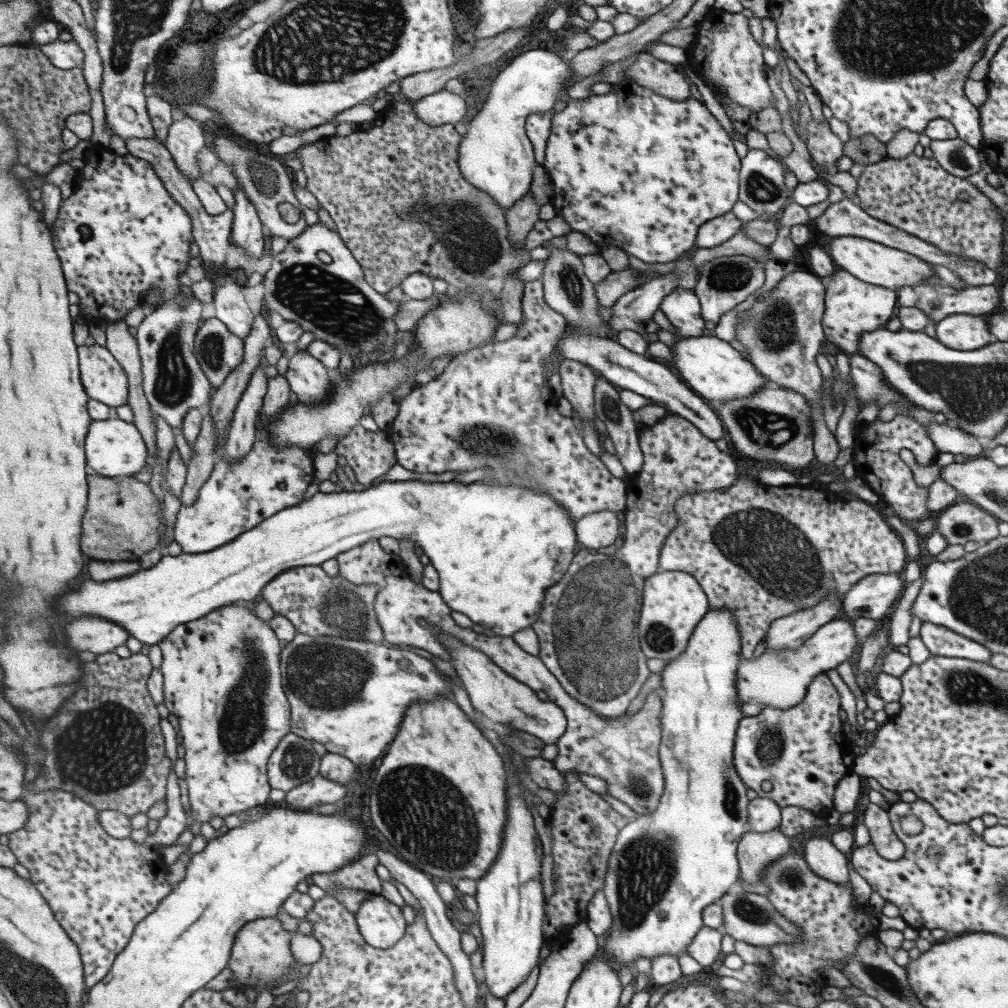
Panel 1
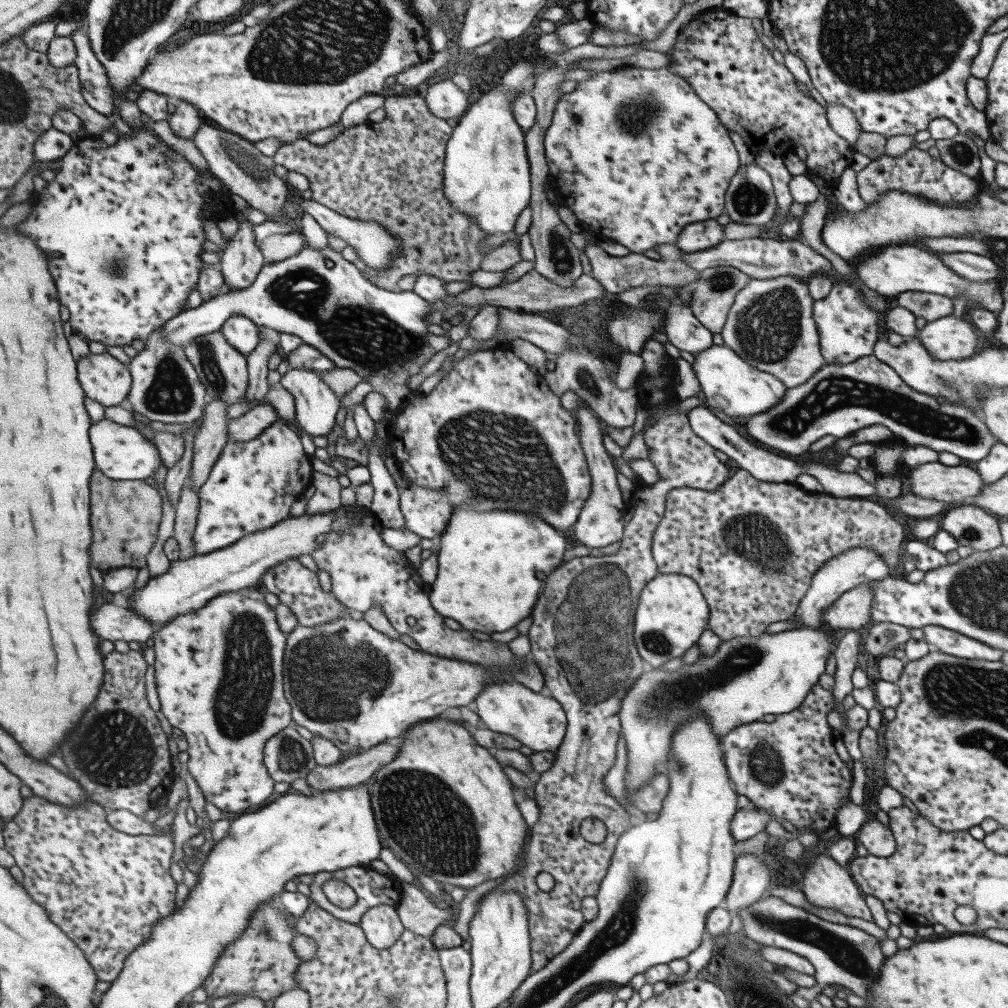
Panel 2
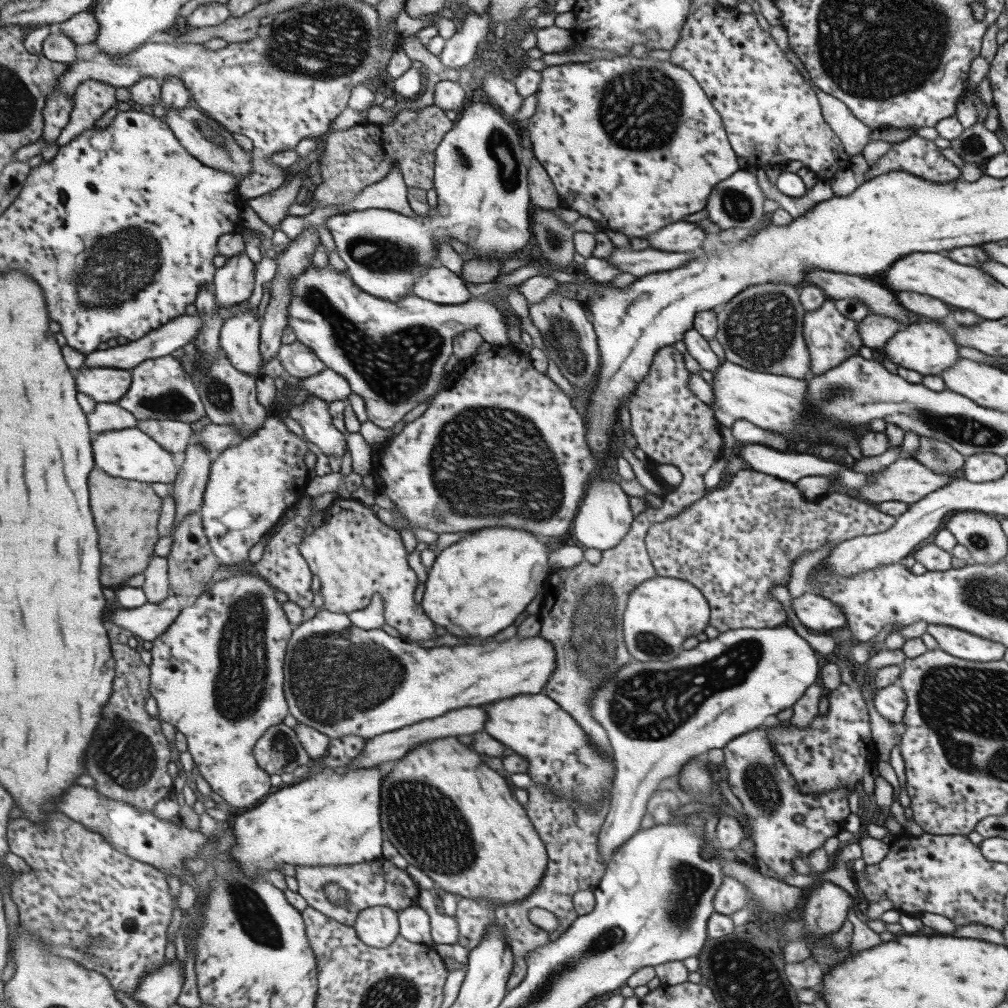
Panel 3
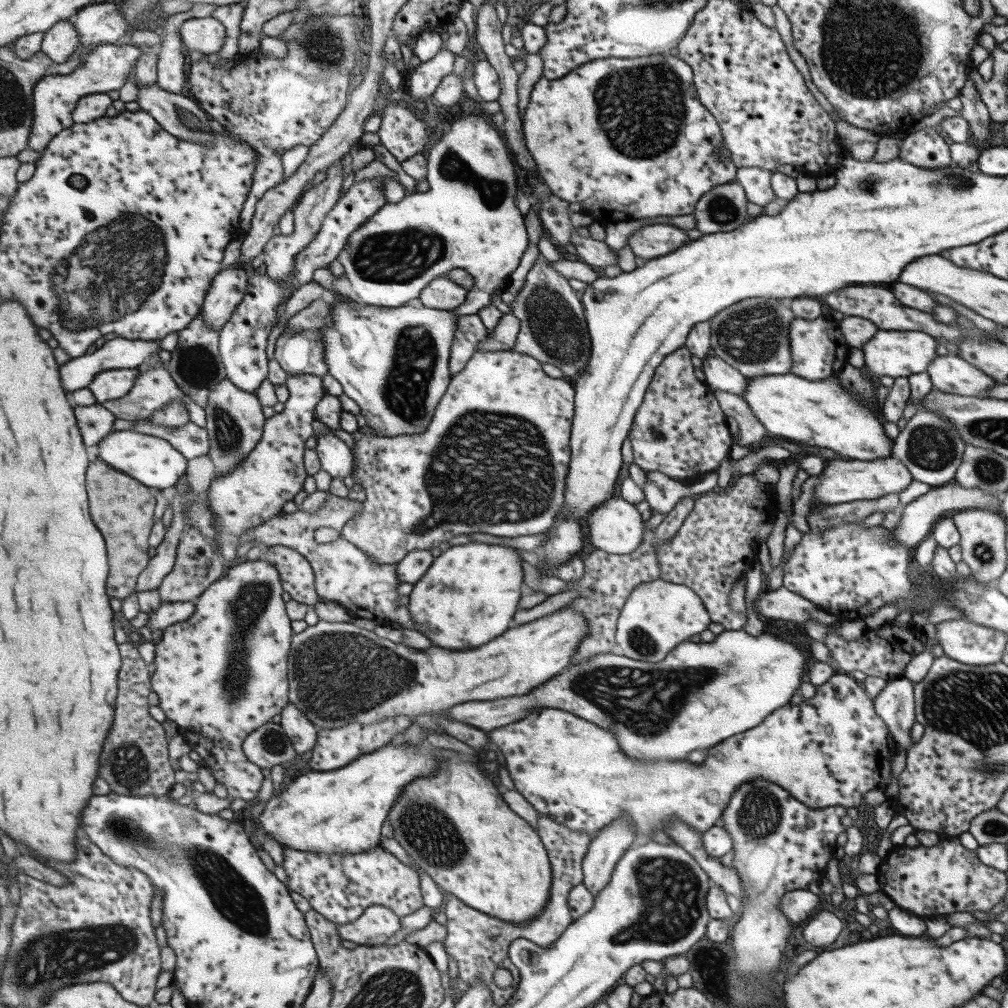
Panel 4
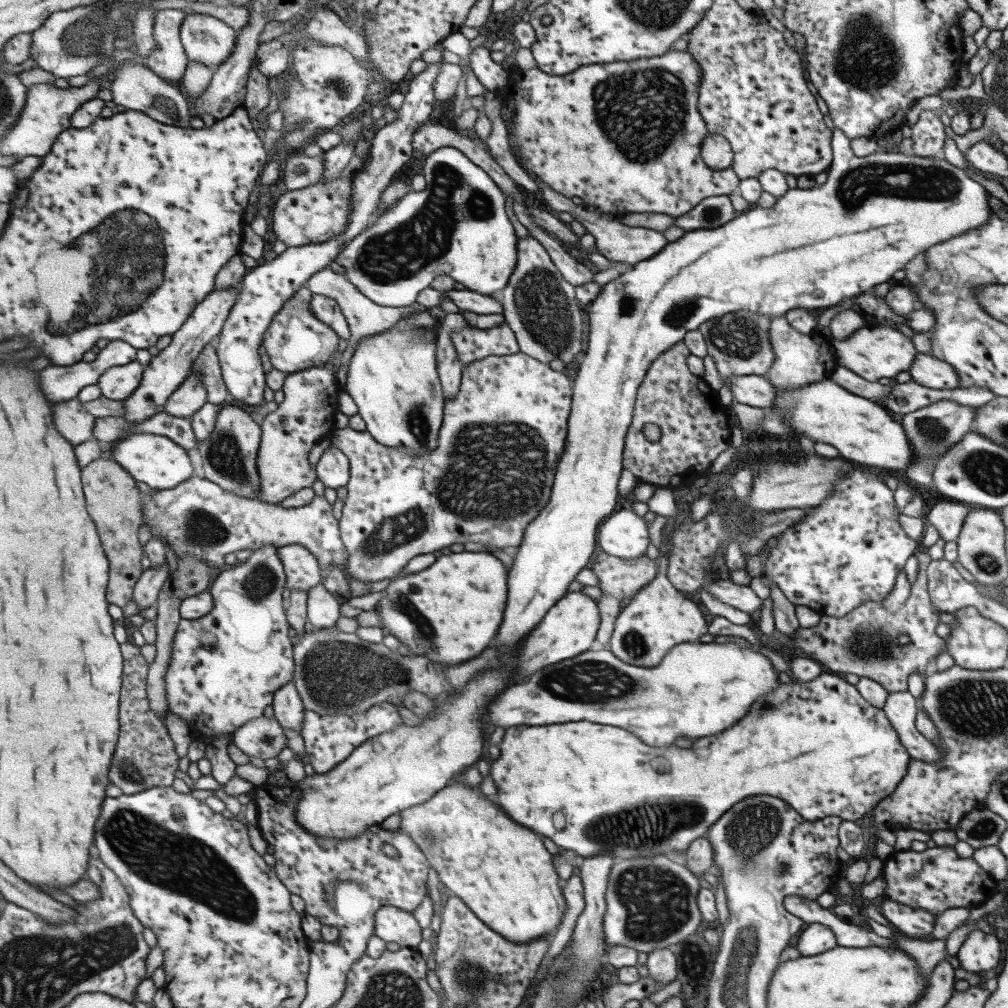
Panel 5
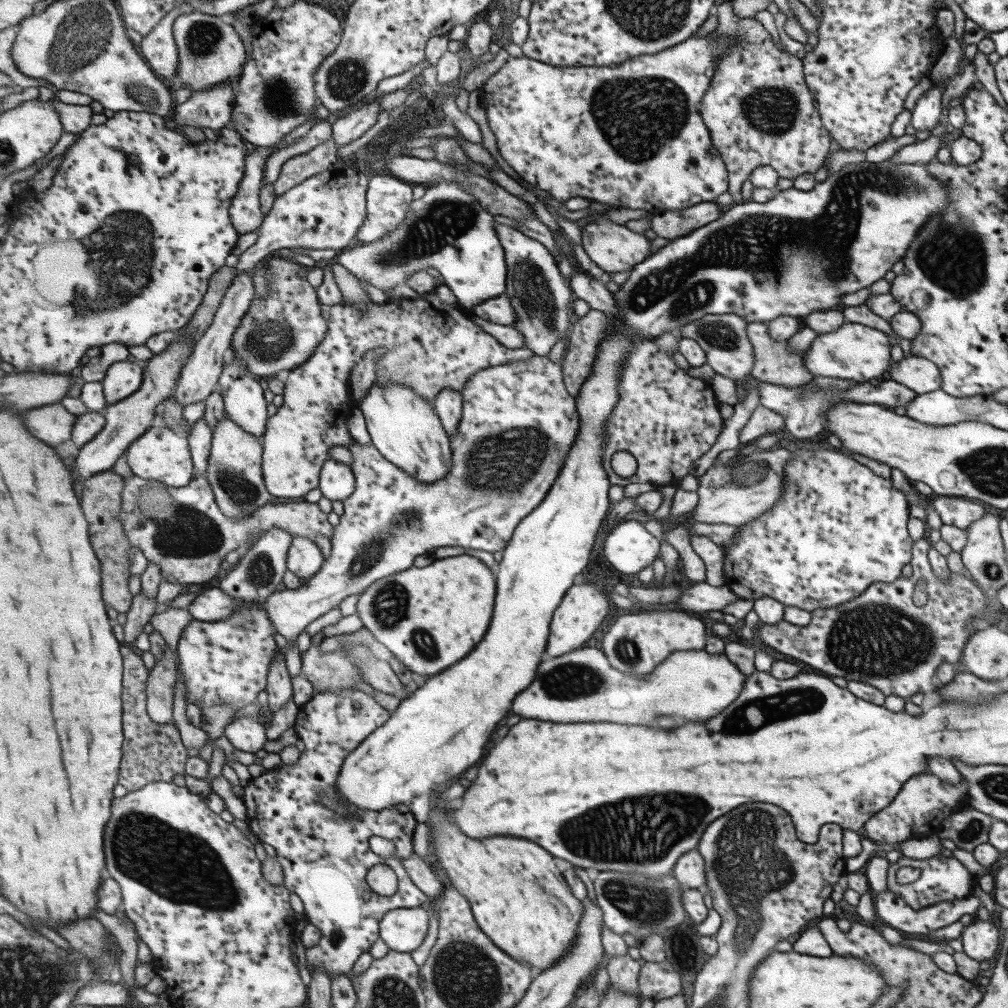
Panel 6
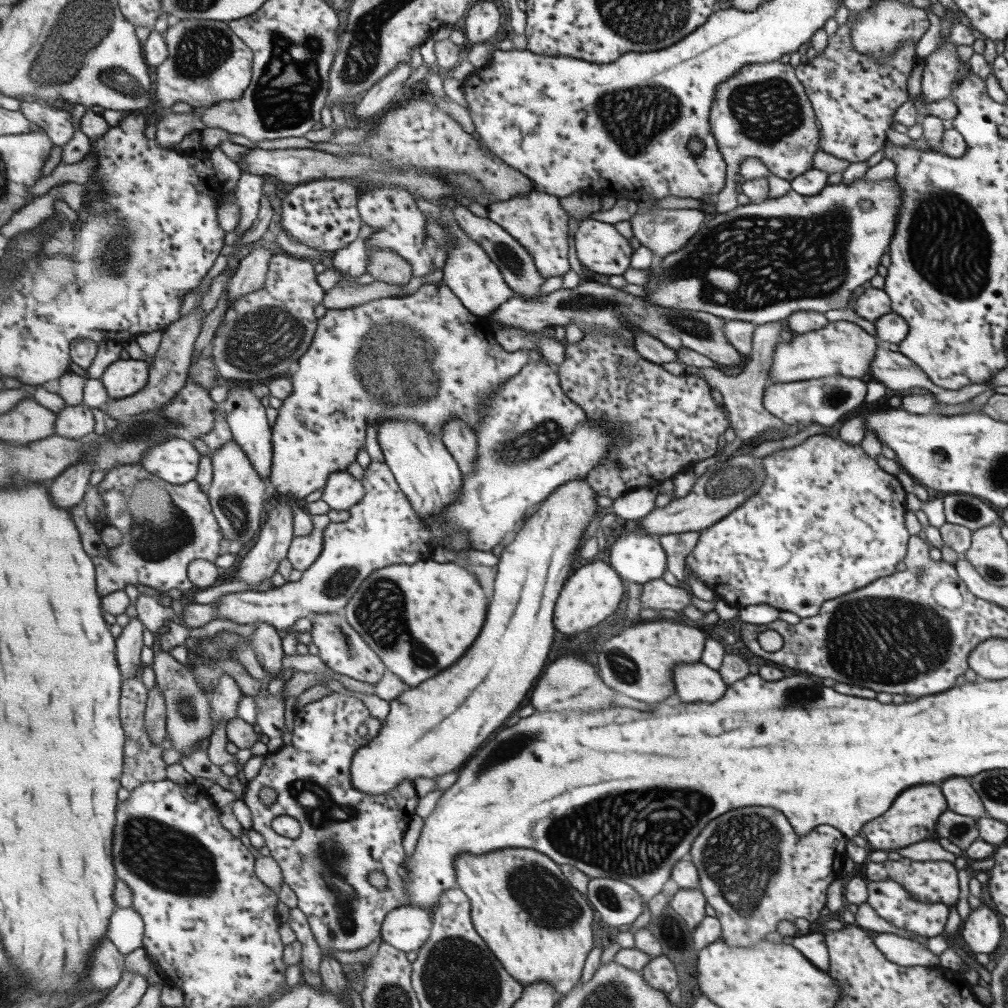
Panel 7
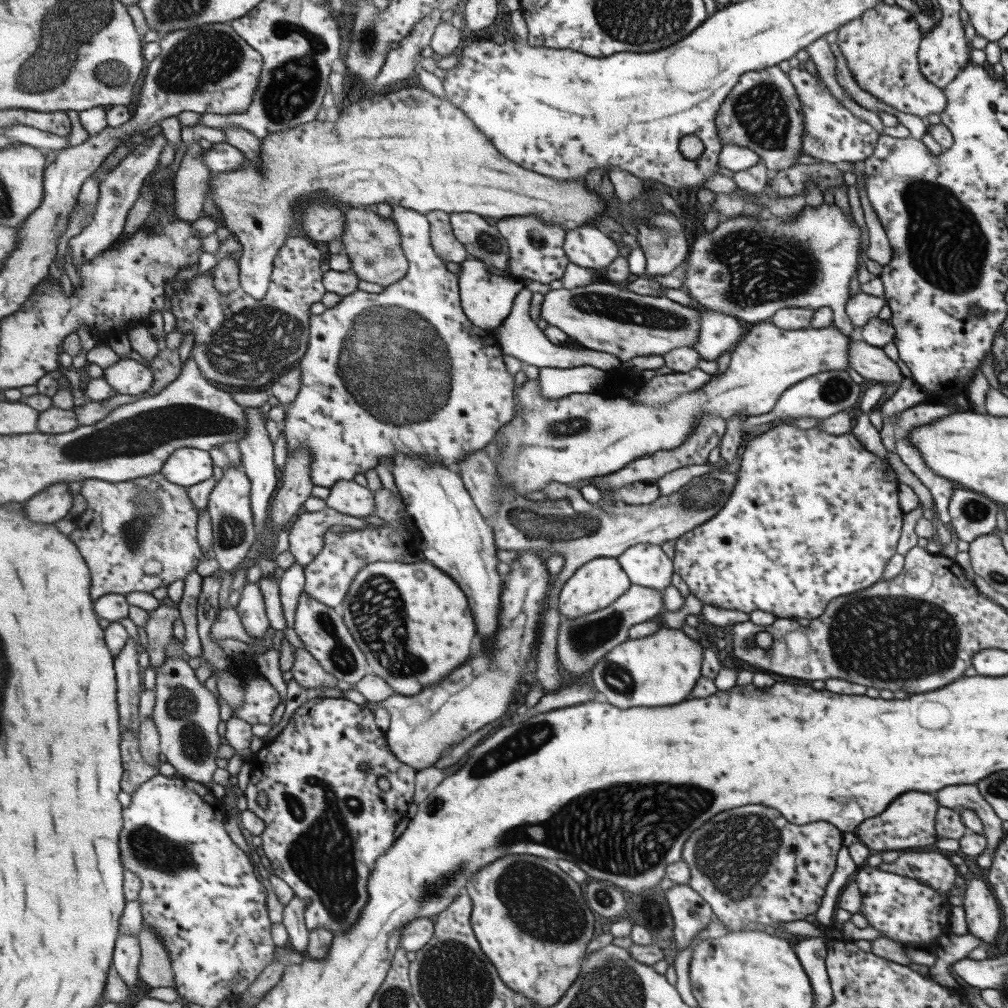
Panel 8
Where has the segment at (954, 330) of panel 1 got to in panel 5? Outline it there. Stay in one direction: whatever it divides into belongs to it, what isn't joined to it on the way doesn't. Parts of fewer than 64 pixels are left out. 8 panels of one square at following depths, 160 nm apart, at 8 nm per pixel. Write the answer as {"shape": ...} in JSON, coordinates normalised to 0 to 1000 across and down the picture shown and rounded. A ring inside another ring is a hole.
{"shape":[[[859,321],[856,325],[846,329],[846,331],[838,337],[828,337],[824,335],[822,336],[822,341],[822,351],[825,353],[824,358],[828,358],[829,363],[839,363],[842,367],[844,367],[844,369],[847,369],[850,373],[853,373],[856,377],[860,377],[862,379],[870,379],[871,375],[886,376],[890,373],[890,371],[892,371],[892,369],[902,367],[902,364],[905,363],[906,358],[909,357],[909,351],[911,350],[908,348],[902,334],[898,334],[894,329],[889,326],[885,326],[883,323],[870,321]]]}

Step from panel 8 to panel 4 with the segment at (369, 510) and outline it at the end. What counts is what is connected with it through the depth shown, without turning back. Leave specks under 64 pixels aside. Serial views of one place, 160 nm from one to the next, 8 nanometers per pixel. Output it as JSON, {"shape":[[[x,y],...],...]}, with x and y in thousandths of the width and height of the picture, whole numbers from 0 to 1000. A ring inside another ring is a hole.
{"shape":[[[329,428],[314,432],[313,447],[317,452],[319,464],[329,475],[342,474],[351,466],[350,453],[346,442],[334,435]]]}

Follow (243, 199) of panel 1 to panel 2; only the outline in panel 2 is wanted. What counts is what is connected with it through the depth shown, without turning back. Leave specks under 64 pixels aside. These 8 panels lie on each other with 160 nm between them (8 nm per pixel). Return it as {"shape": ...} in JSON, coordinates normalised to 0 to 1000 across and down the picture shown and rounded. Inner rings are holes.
{"shape":[[[238,220],[237,230],[224,241],[217,255],[219,270],[231,289],[247,286],[265,262],[254,239],[254,223]]]}

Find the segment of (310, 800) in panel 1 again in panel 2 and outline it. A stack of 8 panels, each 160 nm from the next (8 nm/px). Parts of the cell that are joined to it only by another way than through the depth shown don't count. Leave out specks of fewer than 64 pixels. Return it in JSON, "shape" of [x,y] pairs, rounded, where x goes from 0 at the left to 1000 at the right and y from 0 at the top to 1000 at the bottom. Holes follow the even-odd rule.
{"shape":[[[378,737],[364,745],[354,747],[336,758],[314,759],[304,772],[310,784],[334,784],[362,778],[372,771],[372,767],[392,754],[396,740]]]}

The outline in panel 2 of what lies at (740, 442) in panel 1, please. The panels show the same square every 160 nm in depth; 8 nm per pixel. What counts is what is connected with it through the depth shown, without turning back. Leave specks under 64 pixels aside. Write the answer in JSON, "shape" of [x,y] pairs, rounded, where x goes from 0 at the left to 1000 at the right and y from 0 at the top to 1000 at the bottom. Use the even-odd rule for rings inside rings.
{"shape":[[[865,351],[840,361],[817,361],[797,381],[782,385],[771,398],[771,401],[765,403],[764,406],[739,414],[737,423],[739,423],[742,435],[746,435],[750,440],[759,440],[767,446],[791,452],[791,450],[797,450],[803,444],[803,440],[814,433],[824,431],[824,433],[834,435],[865,421],[875,421],[887,431],[890,437],[898,441],[916,441],[928,448],[941,448],[953,456],[963,458],[979,452],[983,442],[991,439],[975,421],[973,412],[965,410],[965,407],[960,403],[938,397],[932,400],[928,394],[902,385],[883,363],[876,361]]]}

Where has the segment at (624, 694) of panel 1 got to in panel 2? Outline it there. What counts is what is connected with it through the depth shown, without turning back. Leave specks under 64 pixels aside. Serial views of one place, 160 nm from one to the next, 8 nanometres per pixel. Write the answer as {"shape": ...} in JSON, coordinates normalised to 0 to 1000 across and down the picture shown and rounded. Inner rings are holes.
{"shape":[[[642,336],[633,351],[638,356],[638,365],[632,376],[632,385],[637,394],[634,397],[642,409],[640,417],[651,413],[640,430],[638,438],[642,442],[642,454],[652,466],[654,476],[650,480],[638,482],[629,486],[626,492],[625,504],[628,506],[624,518],[619,520],[616,540],[610,550],[586,552],[583,550],[564,551],[561,560],[549,567],[544,573],[543,582],[536,592],[529,607],[529,619],[524,629],[527,639],[527,653],[535,660],[542,673],[542,688],[551,691],[560,703],[563,728],[555,742],[549,762],[532,771],[531,795],[536,809],[526,822],[525,839],[522,854],[518,862],[505,870],[487,884],[502,886],[513,884],[520,889],[522,900],[526,905],[526,924],[528,925],[527,946],[529,960],[527,966],[536,964],[547,951],[551,951],[557,942],[563,939],[564,935],[579,915],[576,895],[581,889],[590,889],[606,859],[606,851],[610,844],[611,833],[622,822],[624,808],[610,793],[598,784],[596,772],[606,762],[610,752],[614,715],[612,710],[622,680],[627,679],[638,668],[638,654],[633,650],[627,634],[628,607],[631,605],[636,584],[654,567],[646,550],[646,531],[652,525],[652,520],[659,510],[661,492],[667,484],[688,484],[701,488],[709,487],[721,475],[721,464],[707,449],[708,444],[695,437],[682,421],[680,410],[661,410],[662,402],[668,400],[663,395],[666,392],[668,380],[666,374],[672,368],[669,360],[660,360],[656,354],[664,353],[657,341]],[[578,812],[592,812],[601,819],[602,827],[596,836],[588,837],[580,834],[573,826],[573,819]],[[544,865],[551,873],[550,880],[540,885],[533,879],[533,869]]]}

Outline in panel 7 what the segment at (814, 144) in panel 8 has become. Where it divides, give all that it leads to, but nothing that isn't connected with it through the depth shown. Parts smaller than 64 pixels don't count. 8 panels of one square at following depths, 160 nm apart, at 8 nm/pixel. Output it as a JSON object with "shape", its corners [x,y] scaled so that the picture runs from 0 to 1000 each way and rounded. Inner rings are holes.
{"shape":[[[842,11],[840,22],[821,36],[816,52],[788,67],[813,125],[813,149],[843,162],[857,162],[877,145],[878,130],[887,121],[886,111],[901,99],[898,80],[909,57],[909,44],[892,46],[890,52],[876,62],[848,52],[842,29],[850,15],[852,12]]]}

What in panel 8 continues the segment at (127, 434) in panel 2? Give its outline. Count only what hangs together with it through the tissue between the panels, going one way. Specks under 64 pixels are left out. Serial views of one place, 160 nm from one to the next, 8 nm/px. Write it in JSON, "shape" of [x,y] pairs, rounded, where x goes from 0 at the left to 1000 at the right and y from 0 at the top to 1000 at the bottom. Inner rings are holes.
{"shape":[[[177,444],[167,454],[161,470],[182,483],[191,483],[211,474],[212,456],[208,447],[198,444]]]}

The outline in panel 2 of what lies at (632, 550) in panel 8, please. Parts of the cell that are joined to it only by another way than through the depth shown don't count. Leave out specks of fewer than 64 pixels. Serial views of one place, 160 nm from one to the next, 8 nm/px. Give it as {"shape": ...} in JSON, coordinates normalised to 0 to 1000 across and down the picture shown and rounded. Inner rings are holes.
{"shape":[[[572,404],[572,421],[575,422],[575,438],[579,443],[579,452],[583,453],[584,472],[587,476],[587,484],[584,494],[580,497],[575,514],[571,516],[571,524],[568,526],[570,536],[584,544],[596,544],[614,537],[619,528],[619,500],[612,480],[610,480],[610,464],[604,456],[604,450],[600,448],[596,440],[596,429],[592,421],[592,413],[585,404]]]}

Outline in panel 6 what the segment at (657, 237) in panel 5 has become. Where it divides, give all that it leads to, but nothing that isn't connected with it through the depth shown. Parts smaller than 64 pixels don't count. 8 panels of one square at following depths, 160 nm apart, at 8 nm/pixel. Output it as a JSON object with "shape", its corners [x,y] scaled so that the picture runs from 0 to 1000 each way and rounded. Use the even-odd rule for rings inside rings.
{"shape":[[[586,209],[588,218],[576,227],[576,242],[580,252],[594,267],[602,271],[627,269],[629,262],[636,261],[645,252],[645,238],[637,231],[626,230],[620,223],[604,218],[599,211]]]}

